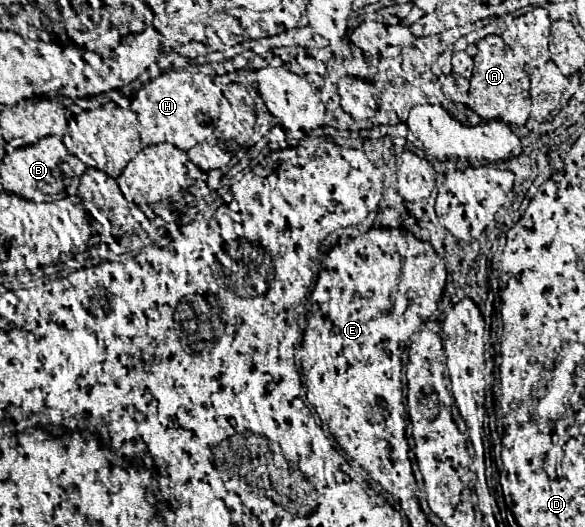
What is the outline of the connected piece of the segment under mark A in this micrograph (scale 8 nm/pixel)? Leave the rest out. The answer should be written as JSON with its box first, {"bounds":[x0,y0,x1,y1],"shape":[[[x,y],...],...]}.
{"bounds":[466,36,530,126],"shape":[[[486,36],[476,44],[478,52],[472,58],[472,80],[466,98],[466,106],[480,118],[502,120],[504,124],[524,126],[530,116],[530,78],[524,68],[512,60],[512,52],[506,48],[500,36]]]}

